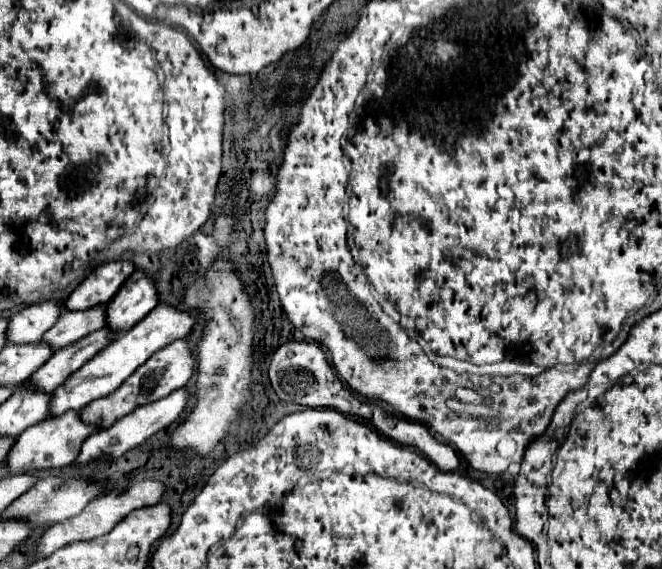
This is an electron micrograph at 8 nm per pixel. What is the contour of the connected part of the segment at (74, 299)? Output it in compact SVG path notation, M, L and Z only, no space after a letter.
M111 262L99 266L73 290L73 294L63 302L63 308L77 312L89 310L97 304L107 304L129 278L129 274L133 274L131 262Z

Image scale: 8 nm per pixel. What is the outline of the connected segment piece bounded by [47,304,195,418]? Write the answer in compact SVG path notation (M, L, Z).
M159 304L155 306L137 326L133 326L133 330L127 330L125 334L117 336L113 342L109 342L99 354L95 354L85 366L81 366L77 372L73 372L53 394L51 394L51 402L49 402L49 414L47 416L61 416L67 410L75 410L79 412L81 408L85 408L89 402L111 394L113 390L117 390L143 362L149 360L151 354L155 354L157 350L165 348L167 344L171 344L173 340L185 338L191 328L195 324L195 316L187 310L177 310L171 308L167 304Z

